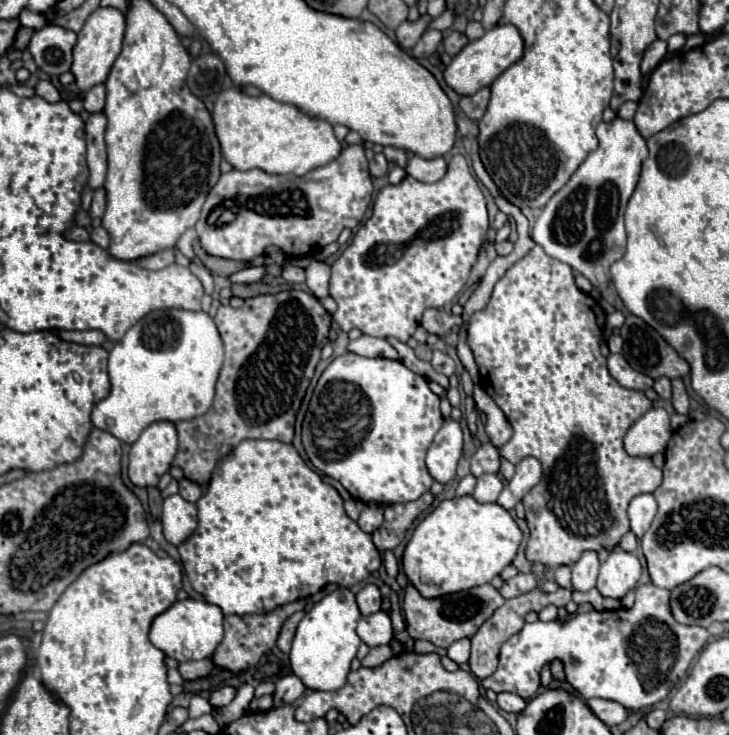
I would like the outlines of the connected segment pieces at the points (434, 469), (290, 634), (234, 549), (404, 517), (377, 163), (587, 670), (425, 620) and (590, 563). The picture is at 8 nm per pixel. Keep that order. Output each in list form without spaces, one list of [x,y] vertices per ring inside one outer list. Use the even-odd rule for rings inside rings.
[[[448,421],[436,433],[432,447],[426,455],[426,467],[430,475],[440,481],[448,483],[456,475],[456,465],[462,455],[462,427],[456,421]]]
[[[294,613],[292,617],[286,619],[286,623],[282,625],[282,631],[280,631],[280,637],[278,637],[278,649],[282,653],[288,653],[290,651],[290,645],[292,645],[292,639],[294,639],[294,633],[296,633],[296,627],[298,627],[298,621],[304,617],[304,613]]]
[[[242,441],[220,459],[196,507],[198,527],[178,545],[178,553],[194,591],[208,603],[218,605],[224,615],[270,612],[296,601],[296,597],[310,597],[330,583],[352,587],[382,565],[382,555],[374,547],[372,535],[364,533],[358,523],[346,515],[338,491],[324,483],[320,475],[302,461],[294,445],[282,441]]]
[[[428,491],[428,493],[424,493],[420,499],[416,499],[412,503],[386,505],[384,507],[384,523],[374,533],[376,547],[384,553],[388,549],[394,549],[396,545],[400,545],[400,541],[404,539],[408,527],[416,519],[416,515],[426,511],[432,505],[432,501],[434,501],[434,495]]]
[[[378,153],[372,161],[370,161],[370,175],[372,177],[382,177],[388,173],[388,161],[382,153]]]
[[[652,583],[636,587],[636,601],[630,609],[588,611],[558,625],[526,623],[500,649],[500,665],[482,685],[496,693],[508,691],[530,699],[540,687],[540,669],[546,661],[562,659],[568,683],[584,697],[612,699],[630,711],[646,709],[662,701],[674,681],[682,679],[710,633],[698,625],[682,625],[670,611],[670,591]],[[618,619],[618,621],[614,621]]]
[[[414,585],[406,587],[404,595],[404,619],[406,619],[406,631],[412,639],[424,639],[430,641],[438,647],[448,647],[450,643],[472,637],[478,627],[504,603],[504,597],[500,595],[498,589],[492,585],[480,585],[472,587],[468,591],[444,595],[444,597],[434,597],[426,599],[422,597]]]
[[[584,551],[582,557],[572,565],[572,587],[574,591],[590,591],[596,587],[598,577],[598,553],[596,551]]]

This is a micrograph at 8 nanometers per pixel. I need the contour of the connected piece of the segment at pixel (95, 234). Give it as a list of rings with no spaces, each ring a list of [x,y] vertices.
[[[96,227],[96,229],[92,229],[90,237],[92,237],[92,241],[94,241],[96,245],[108,249],[108,245],[110,245],[110,235],[108,235],[108,231],[106,231],[104,227]]]

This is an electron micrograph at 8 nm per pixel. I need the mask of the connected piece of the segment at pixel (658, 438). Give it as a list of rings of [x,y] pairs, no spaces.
[[[652,407],[628,429],[624,437],[624,447],[630,455],[652,457],[666,449],[670,437],[672,427],[668,413],[662,407]]]

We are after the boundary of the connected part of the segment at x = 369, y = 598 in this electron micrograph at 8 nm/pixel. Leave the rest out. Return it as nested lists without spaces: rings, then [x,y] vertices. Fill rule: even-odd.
[[[364,585],[360,593],[356,595],[356,601],[358,601],[362,615],[370,615],[382,609],[382,595],[376,585]]]

